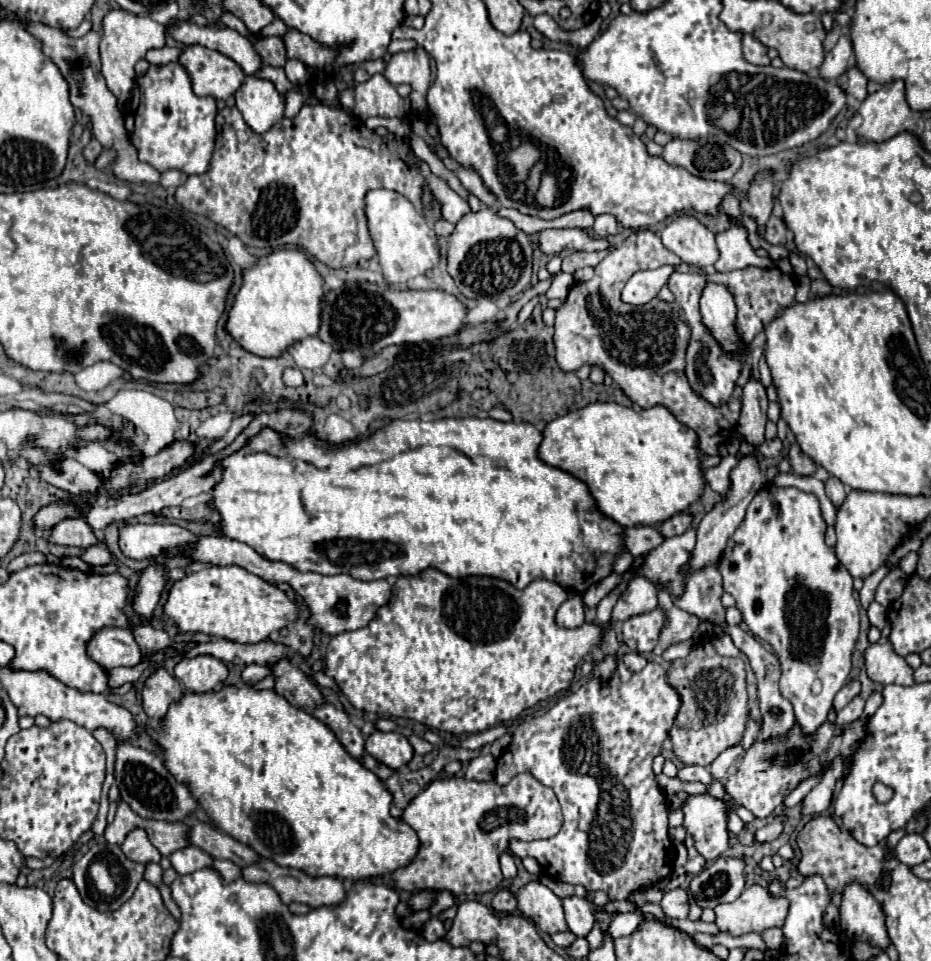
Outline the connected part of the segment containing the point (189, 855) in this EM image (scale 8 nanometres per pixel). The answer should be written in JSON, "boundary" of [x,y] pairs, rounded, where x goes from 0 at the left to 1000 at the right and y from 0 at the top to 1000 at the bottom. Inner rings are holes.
{"boundary":[[[202,880],[202,882],[195,882],[191,887],[187,887],[183,891],[183,897],[187,901],[187,905],[191,909],[206,909],[215,903],[226,903],[230,893],[223,891],[217,882],[211,882],[211,880]]]}

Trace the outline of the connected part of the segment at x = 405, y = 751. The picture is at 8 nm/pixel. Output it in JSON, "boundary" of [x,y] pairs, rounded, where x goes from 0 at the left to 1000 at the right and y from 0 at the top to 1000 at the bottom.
{"boundary":[[[408,760],[393,768],[393,783],[421,801],[427,801],[430,797],[438,795],[445,787],[445,780],[434,764]]]}

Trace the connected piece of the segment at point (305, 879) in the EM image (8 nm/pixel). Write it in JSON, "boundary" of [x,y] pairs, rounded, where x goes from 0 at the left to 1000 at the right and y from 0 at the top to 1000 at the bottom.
{"boundary":[[[279,895],[271,901],[264,901],[260,905],[262,916],[266,918],[284,918],[294,922],[294,926],[299,928],[299,932],[303,934],[305,941],[311,939],[322,939],[322,941],[331,941],[333,945],[344,945],[344,943],[361,943],[367,941],[372,937],[372,926],[367,922],[365,914],[357,914],[357,912],[344,912],[344,914],[335,914],[324,905],[316,905],[316,903],[305,903],[294,899],[292,895]]]}

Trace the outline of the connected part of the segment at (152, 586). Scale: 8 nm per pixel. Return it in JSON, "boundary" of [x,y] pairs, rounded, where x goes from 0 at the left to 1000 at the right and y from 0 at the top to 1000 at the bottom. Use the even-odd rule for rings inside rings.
{"boundary":[[[161,589],[153,595],[148,610],[146,610],[146,618],[142,622],[142,633],[148,641],[153,641],[153,645],[161,645],[165,631],[172,624],[172,616],[176,614],[176,608],[178,608],[176,591]]]}

